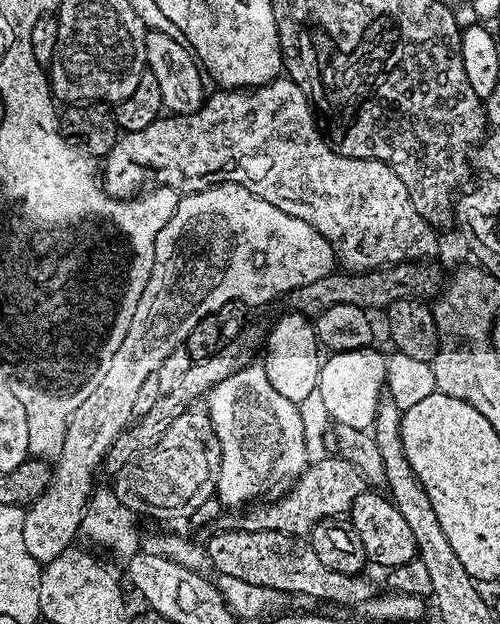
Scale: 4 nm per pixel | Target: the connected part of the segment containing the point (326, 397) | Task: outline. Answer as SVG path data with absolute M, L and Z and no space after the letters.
M373 346L336 351L318 368L318 392L324 409L335 424L352 425L352 429L370 431L374 425L376 409L380 398L380 388L386 377L386 355L374 351Z

